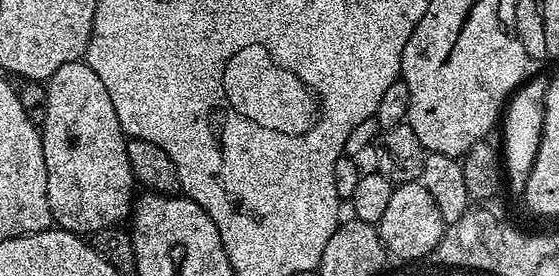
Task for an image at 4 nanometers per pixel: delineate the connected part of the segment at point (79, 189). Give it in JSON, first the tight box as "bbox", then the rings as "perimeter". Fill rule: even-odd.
{"bbox":[41,61,137,237],"perimeter":[[[80,61],[61,65],[61,69],[46,80],[45,86],[49,93],[49,113],[45,113],[41,134],[52,220],[62,230],[80,237],[90,237],[101,229],[120,226],[132,214],[137,184],[129,165],[128,136],[117,121],[117,109],[113,109],[113,101],[109,101],[109,92],[101,85],[101,77],[93,73],[87,62]]]}

